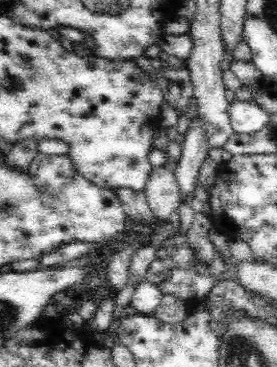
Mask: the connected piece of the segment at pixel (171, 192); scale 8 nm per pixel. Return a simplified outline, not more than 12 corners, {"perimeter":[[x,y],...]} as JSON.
{"perimeter":[[155,168],[147,204],[159,223],[180,204],[173,170]]}

